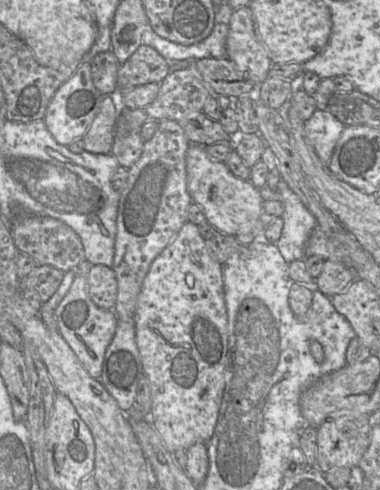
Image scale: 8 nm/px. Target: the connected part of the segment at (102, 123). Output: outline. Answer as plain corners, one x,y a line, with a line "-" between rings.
110,95
104,96
94,120
83,136
84,150
92,154
110,154
117,119
115,103

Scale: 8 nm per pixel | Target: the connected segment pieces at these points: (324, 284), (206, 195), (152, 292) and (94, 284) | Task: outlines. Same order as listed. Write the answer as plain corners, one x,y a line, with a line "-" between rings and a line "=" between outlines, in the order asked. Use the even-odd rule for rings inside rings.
326,260
313,287
324,295
332,297
343,292
355,278
355,273
351,268
342,263
=
191,144
186,153
187,189
194,203
204,212
206,221
226,235
237,234
262,237
266,227
260,222
264,200
259,189
249,180
234,176
224,162
214,161
204,146
=
187,221
177,235
151,263
137,298
134,324
135,339
140,354
143,373
149,380
151,392
149,420
162,439
166,449
170,453
173,453
178,449
187,450
196,443
207,443
215,430
225,388
224,369
226,366
228,346
228,318
224,300
223,265
217,261
211,250
206,246
197,225
=
92,265
87,278
87,290
97,307
114,310
117,287
116,275
111,267

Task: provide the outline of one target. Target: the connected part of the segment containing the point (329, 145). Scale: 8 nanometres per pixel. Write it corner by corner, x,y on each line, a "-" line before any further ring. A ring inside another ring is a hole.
316,109
304,124
305,136
321,162
328,167
345,125
329,111

